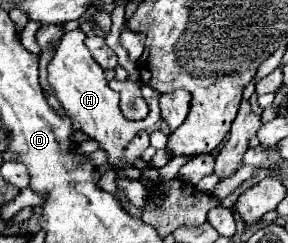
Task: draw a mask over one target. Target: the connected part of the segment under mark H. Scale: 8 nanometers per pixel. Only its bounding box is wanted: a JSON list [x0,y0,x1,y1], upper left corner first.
[48,28,161,178]

